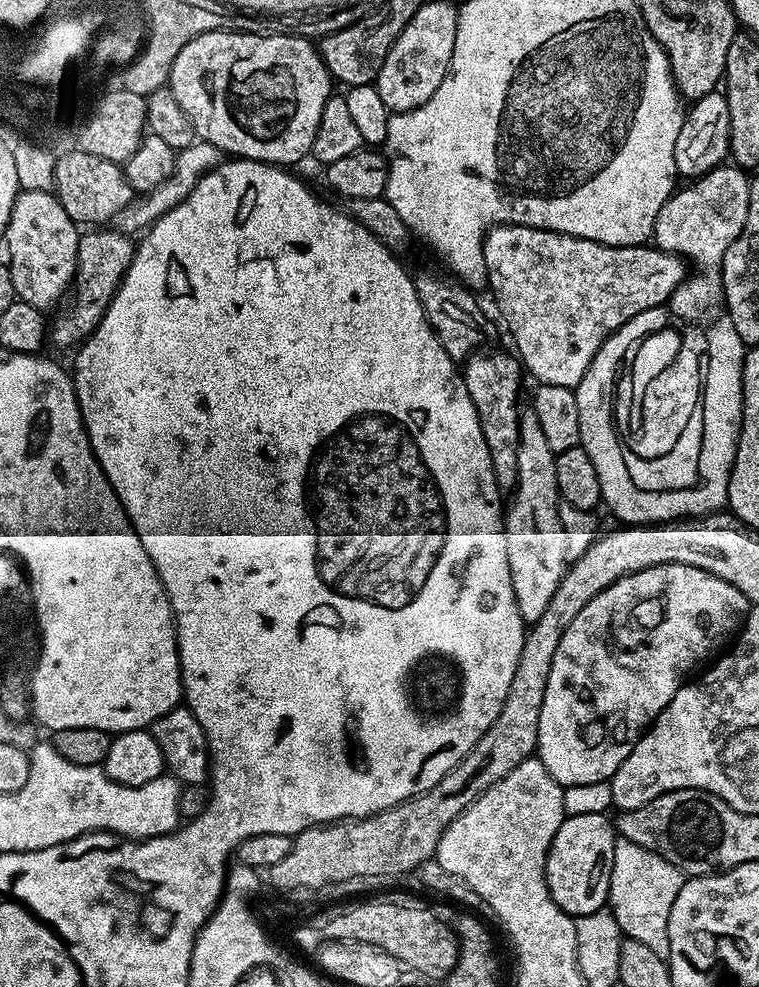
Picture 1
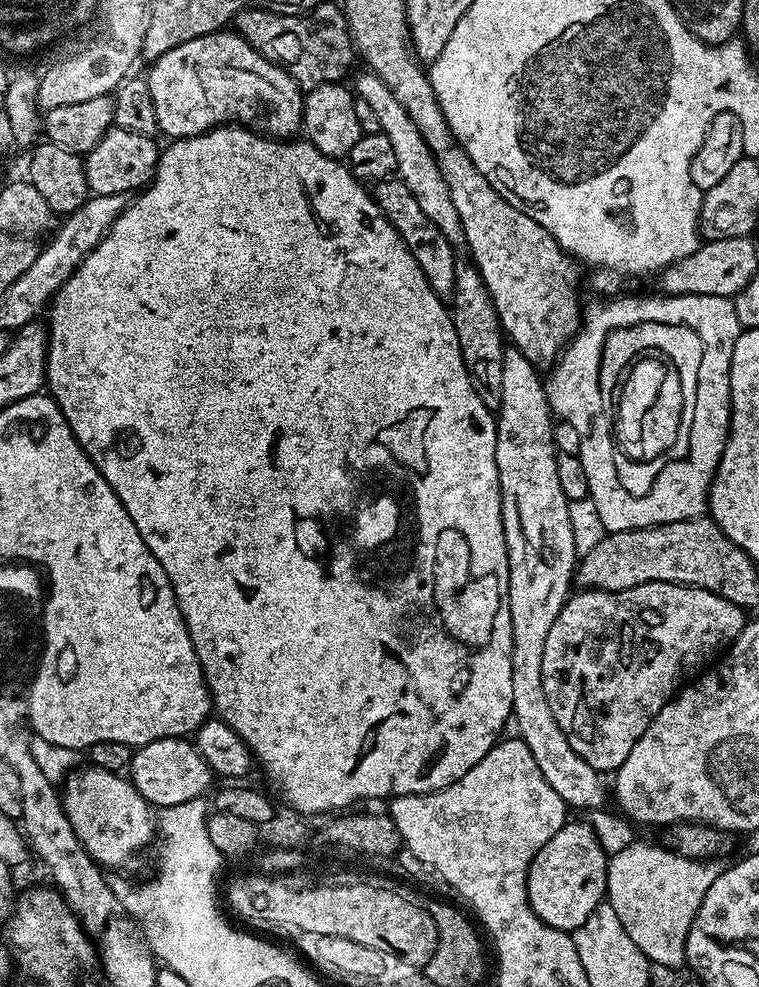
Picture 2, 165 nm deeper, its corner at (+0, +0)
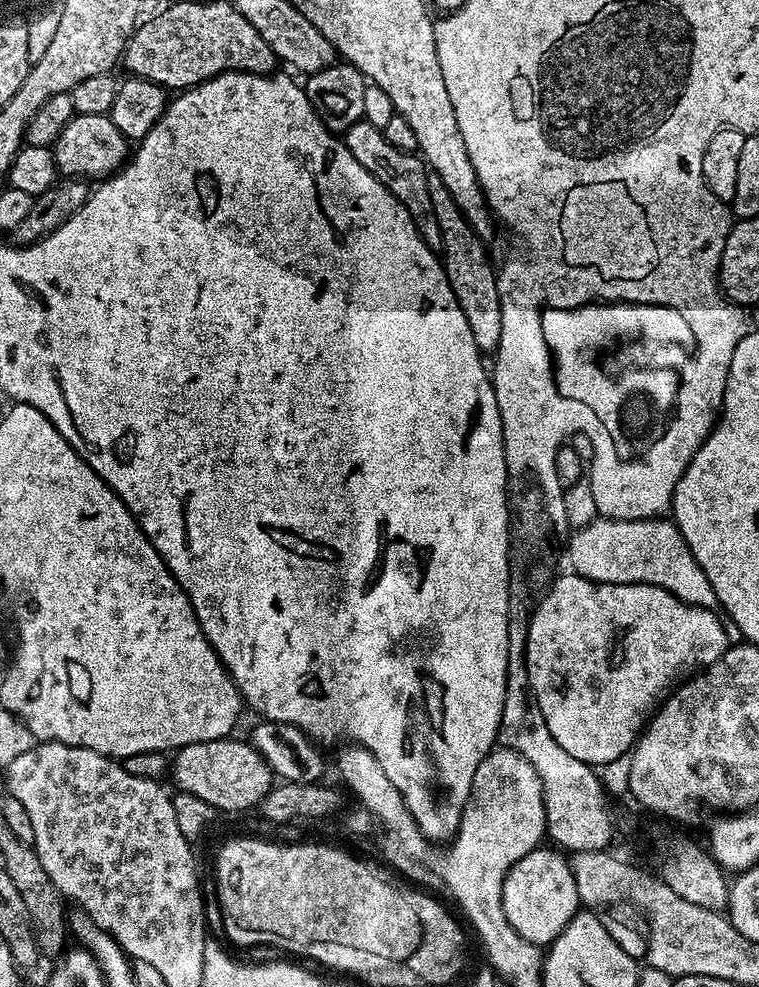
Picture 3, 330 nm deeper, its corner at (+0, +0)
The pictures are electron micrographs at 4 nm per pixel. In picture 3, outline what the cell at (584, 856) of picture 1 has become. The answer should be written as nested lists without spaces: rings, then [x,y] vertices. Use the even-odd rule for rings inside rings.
[[[541,846],[534,849],[526,858],[514,862],[514,866],[506,874],[502,886],[502,910],[506,912],[506,922],[518,932],[518,934],[531,944],[547,946],[566,930],[566,926],[573,920],[576,913],[581,911],[582,905],[578,886],[574,886],[574,874],[569,857],[563,851],[552,846]]]

